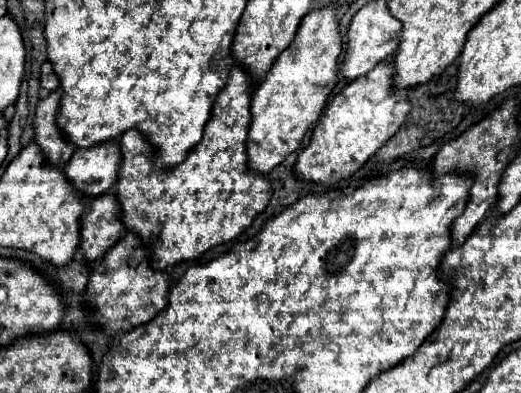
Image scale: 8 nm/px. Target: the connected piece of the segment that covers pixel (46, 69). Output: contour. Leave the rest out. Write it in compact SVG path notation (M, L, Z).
M43 62L41 72L39 72L39 84L41 84L41 88L45 88L49 92L55 92L57 90L57 82L59 80L55 78L55 72L53 72L51 64L49 62Z

